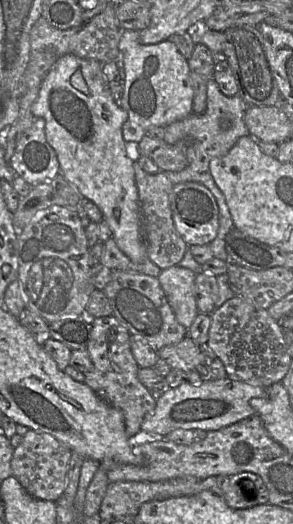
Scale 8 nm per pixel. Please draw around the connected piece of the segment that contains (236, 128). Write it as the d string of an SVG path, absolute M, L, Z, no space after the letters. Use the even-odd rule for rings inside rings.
M214 79L207 83L207 108L203 114L192 114L187 118L164 126L165 135L163 140L169 144L183 142L186 148L187 166L179 172L165 171L169 180L174 184L186 182L198 182L210 190L216 199L219 209L219 230L215 239L209 244L216 258L234 264L229 261L225 249L225 238L235 228L225 196L216 185L210 173L210 161L226 155L237 141L244 136L249 136L249 130L245 124L245 112L249 105L241 96L227 97L219 89ZM228 120L230 126L224 128L223 121Z

